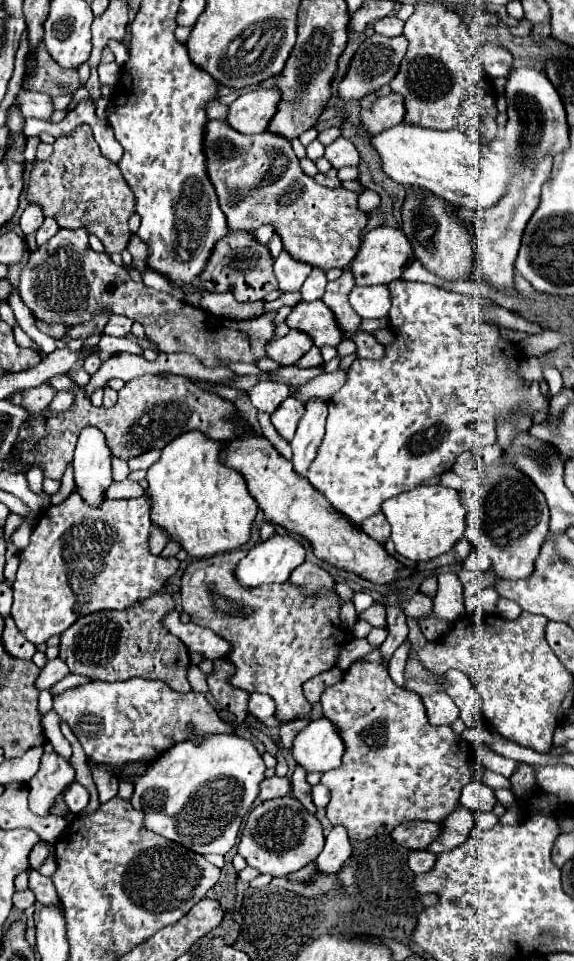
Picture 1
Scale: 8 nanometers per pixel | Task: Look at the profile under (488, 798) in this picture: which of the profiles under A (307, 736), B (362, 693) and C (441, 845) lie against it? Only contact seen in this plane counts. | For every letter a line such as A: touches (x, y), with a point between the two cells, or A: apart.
A: apart
B: touches (461, 790)
C: touches (467, 808)

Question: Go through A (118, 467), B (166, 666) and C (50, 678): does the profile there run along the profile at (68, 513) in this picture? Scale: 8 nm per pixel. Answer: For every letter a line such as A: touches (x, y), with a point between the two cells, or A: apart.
A: apart
B: touches (111, 609)
C: apart

